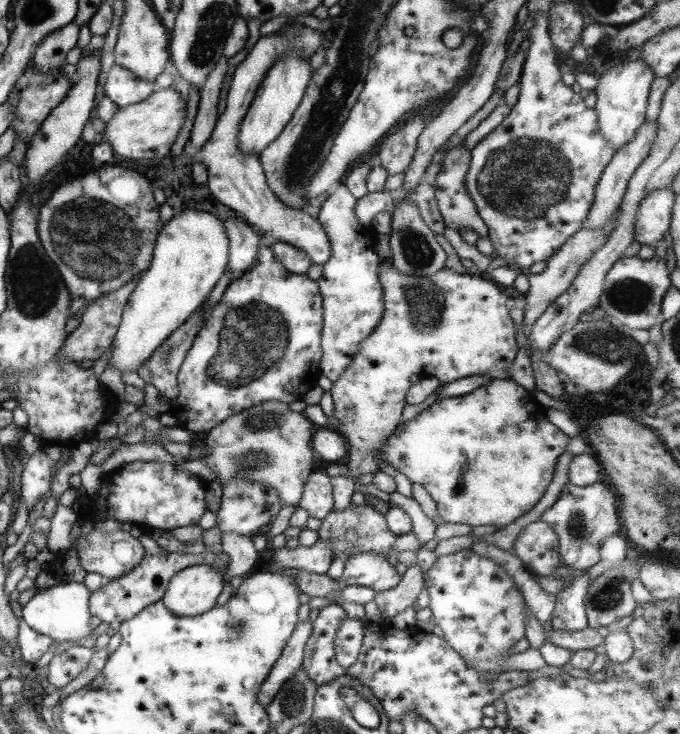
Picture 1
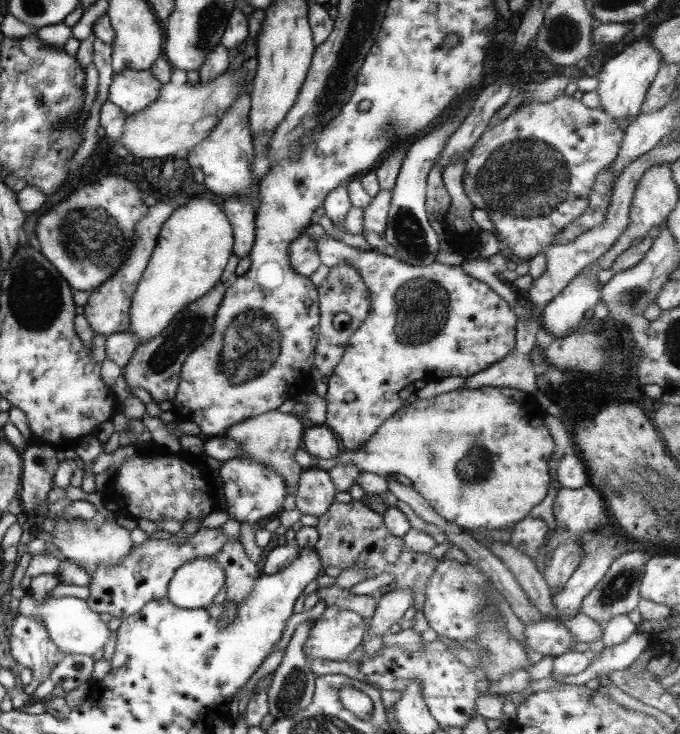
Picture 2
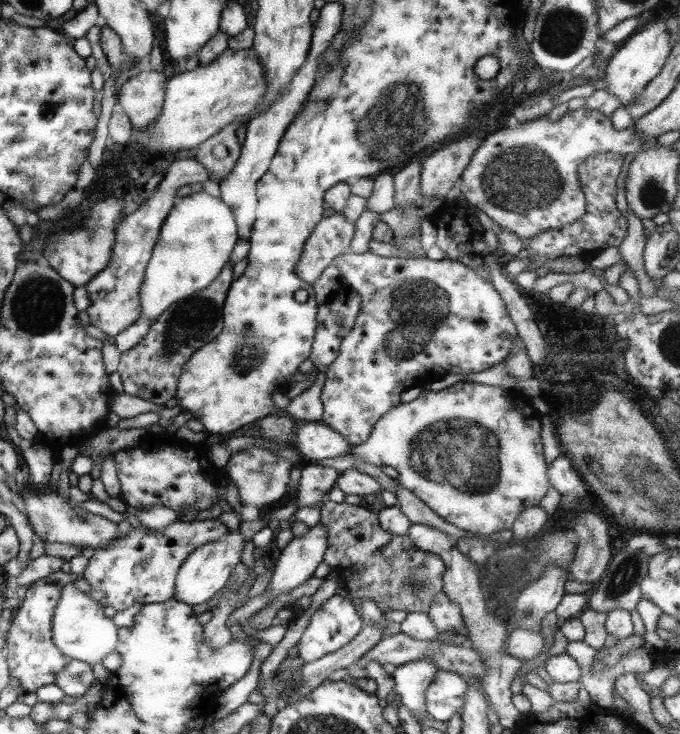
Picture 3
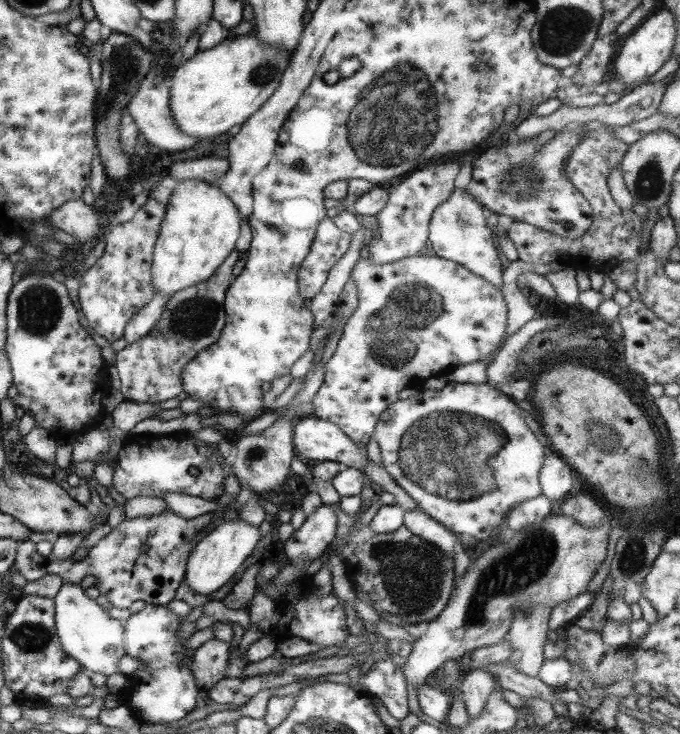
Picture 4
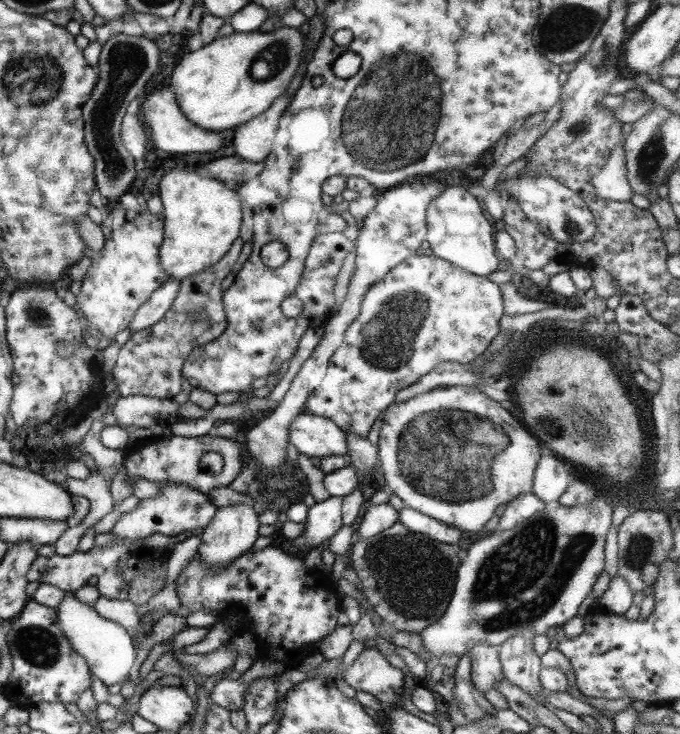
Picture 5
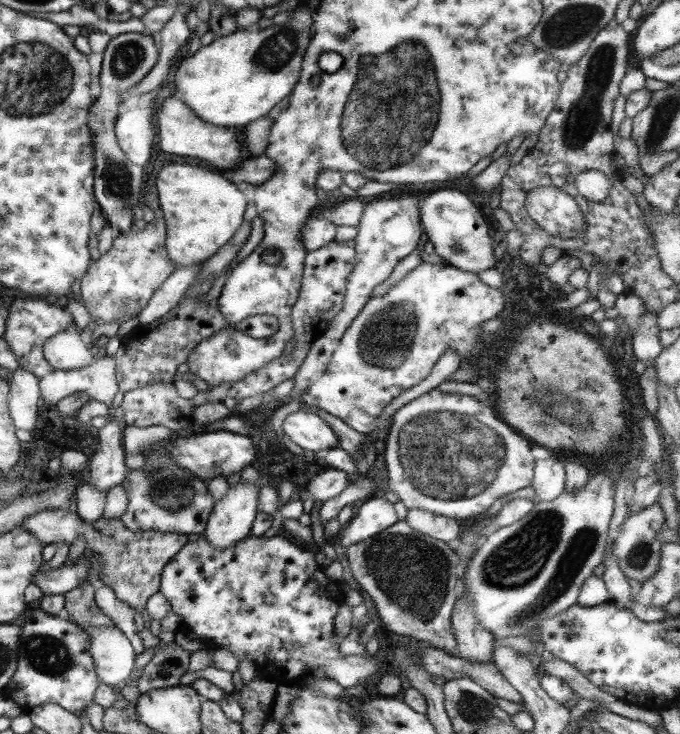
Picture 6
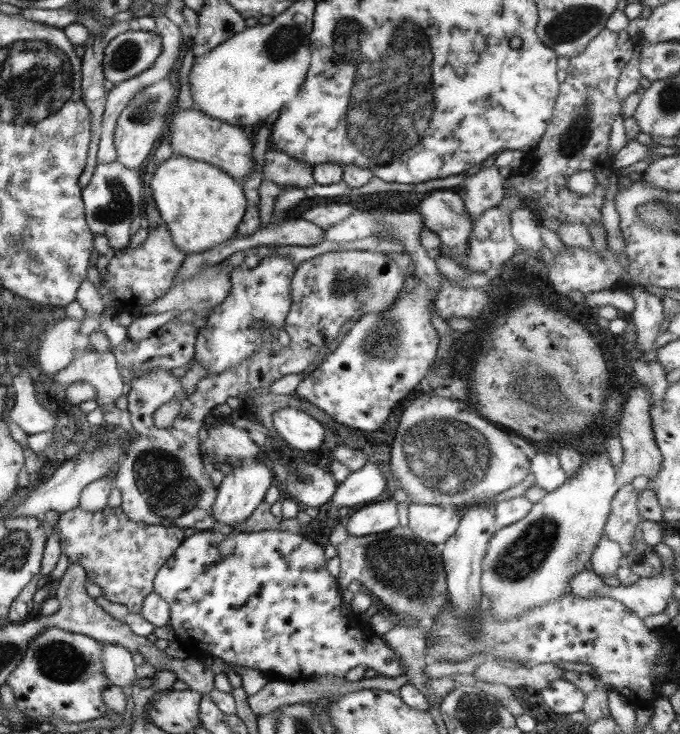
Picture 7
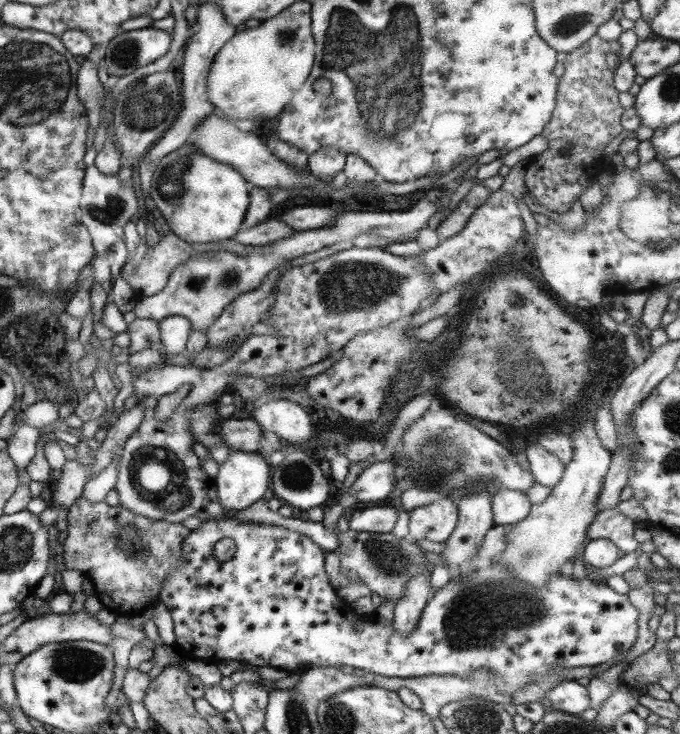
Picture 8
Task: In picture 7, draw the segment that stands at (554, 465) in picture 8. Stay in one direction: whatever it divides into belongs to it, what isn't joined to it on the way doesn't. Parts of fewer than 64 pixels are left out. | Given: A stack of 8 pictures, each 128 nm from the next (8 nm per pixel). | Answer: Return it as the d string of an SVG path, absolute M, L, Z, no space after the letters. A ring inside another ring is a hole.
M536 451L529 461L529 469L534 474L535 485L542 488L546 493L559 488L567 479L566 474L559 466L556 454Z

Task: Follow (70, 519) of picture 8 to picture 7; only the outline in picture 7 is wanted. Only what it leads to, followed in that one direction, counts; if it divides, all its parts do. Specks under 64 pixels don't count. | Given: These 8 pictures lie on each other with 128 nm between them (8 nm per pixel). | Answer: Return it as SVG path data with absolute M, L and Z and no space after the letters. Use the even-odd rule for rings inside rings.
M107 505L94 511L77 506L59 513L53 531L60 540L61 553L68 558L68 564L82 566L86 578L100 588L100 596L109 602L123 604L127 612L133 614L140 612L143 599L152 590L159 567L185 538L182 528L133 522L119 507Z

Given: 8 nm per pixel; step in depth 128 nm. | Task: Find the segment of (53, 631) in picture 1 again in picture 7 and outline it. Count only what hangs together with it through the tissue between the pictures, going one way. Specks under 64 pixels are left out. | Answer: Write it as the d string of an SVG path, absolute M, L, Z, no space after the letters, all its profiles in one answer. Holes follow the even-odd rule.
M102 644L103 674L109 684L123 688L127 684L136 684L135 663L132 654L122 646Z

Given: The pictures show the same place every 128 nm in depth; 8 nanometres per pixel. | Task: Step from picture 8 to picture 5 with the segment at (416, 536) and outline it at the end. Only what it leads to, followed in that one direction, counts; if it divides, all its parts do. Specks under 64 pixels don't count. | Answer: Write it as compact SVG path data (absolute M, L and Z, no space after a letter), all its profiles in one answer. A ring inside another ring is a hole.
M409 507L399 509L398 521L411 532L424 534L437 542L451 546L455 545L461 536L461 531L458 528L429 518Z

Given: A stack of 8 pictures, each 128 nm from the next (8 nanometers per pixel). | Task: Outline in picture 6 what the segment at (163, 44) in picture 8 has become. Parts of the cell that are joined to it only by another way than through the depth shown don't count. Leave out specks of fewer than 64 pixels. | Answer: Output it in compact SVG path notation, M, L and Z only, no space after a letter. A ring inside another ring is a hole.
M125 32L111 38L105 45L98 76L100 95L88 108L87 126L92 140L94 165L93 198L99 206L100 213L118 234L125 234L134 228L132 222L138 215L134 208L139 204L141 176L143 168L131 164L117 146L114 135L114 120L118 114L120 94L130 86L136 85L157 63L158 52L153 39L144 32Z

